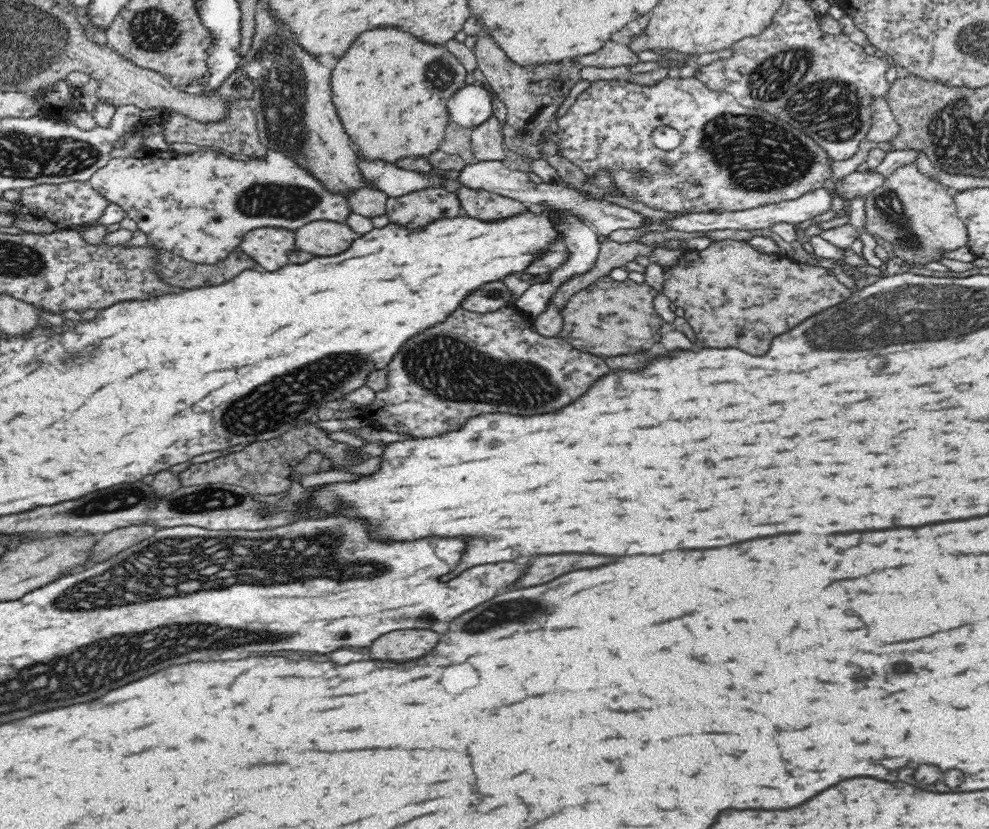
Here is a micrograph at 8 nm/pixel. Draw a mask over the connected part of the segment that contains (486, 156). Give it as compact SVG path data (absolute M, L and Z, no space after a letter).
M493 114L474 127L471 141L474 161L500 161L506 155L502 128Z

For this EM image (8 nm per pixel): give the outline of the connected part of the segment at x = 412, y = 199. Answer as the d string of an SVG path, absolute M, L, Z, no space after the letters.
M440 187L424 188L424 190L414 191L404 196L388 197L386 215L390 223L416 232L416 230L426 228L432 222L444 220L444 218L458 218L464 215L464 212L456 192L446 191L444 187Z

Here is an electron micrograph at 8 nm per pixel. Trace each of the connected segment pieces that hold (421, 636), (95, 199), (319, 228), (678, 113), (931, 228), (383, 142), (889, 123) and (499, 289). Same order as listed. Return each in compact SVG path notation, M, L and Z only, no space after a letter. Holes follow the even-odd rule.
M398 630L380 636L372 646L368 646L368 650L370 658L404 662L430 652L438 640L440 634L434 630Z
M68 182L68 184L42 184L34 188L20 190L22 198L15 211L10 213L17 217L19 228L30 233L49 233L62 229L73 229L72 225L79 225L93 221L100 216L101 210L106 208L109 200L100 196L87 182Z
M324 220L305 224L295 232L296 246L316 256L342 254L359 236L346 223Z
M694 77L687 78L663 78L654 86L640 86L624 79L604 80L591 83L591 86L581 92L567 113L557 120L555 138L556 153L560 158L568 160L570 164L578 166L587 178L598 178L600 172L605 172L611 178L611 187L630 202L642 202L644 206L652 210L663 210L664 212L675 213L678 215L695 212L712 211L739 211L748 210L754 207L776 204L780 201L796 200L807 192L816 190L823 185L823 182L833 174L828 169L829 158L825 152L803 132L794 128L790 123L784 122L781 118L771 115L762 109L751 109L742 106L736 98L726 91L712 90L701 80ZM660 126L669 126L680 134L680 144L672 150L662 150L652 141L652 132Z
M916 162L900 165L890 176L885 177L883 183L873 188L865 201L865 210L867 212L867 230L869 233L879 234L886 240L892 240L896 244L902 242L914 242L926 248L918 248L914 258L906 258L906 260L918 260L918 262L934 262L935 258L942 259L936 249L956 250L967 246L966 227L963 225L962 219L957 215L957 206L952 195L952 190L944 185L940 179L922 173L918 169Z
M376 26L358 36L331 70L332 100L346 132L362 148L362 157L393 163L402 157L428 155L436 148L448 126L447 100L466 85L466 73L460 59L442 44L428 44L402 26Z
M874 95L870 104L870 128L867 132L867 140L874 142L887 142L896 134L897 126L891 108L882 95Z
M488 282L480 288L472 290L464 302L460 302L460 308L470 312L487 313L509 301L509 292L500 282Z

